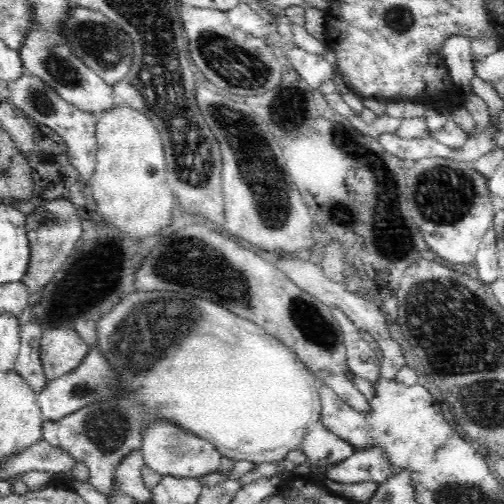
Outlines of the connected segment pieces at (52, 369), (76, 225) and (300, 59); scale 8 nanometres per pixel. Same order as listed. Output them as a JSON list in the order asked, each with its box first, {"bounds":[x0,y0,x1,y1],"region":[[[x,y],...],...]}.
[{"bounds":[41,328,89,381],"region":[[[48,328],[41,338],[41,361],[47,381],[69,374],[84,360],[89,345],[74,328]]]},{"bounds":[22,198,83,293],"region":[[[56,198],[54,202],[40,206],[40,214],[30,213],[27,216],[27,231],[28,240],[31,243],[31,261],[22,281],[31,293],[36,293],[51,284],[50,278],[69,258],[69,254],[75,249],[76,243],[82,236],[83,224],[78,218],[76,206],[70,200]]]},{"bounds":[286,45,337,88],"region":[[[298,45],[287,51],[286,55],[298,74],[312,88],[320,88],[320,83],[328,79],[333,80],[337,75],[336,63],[331,64],[323,55],[307,52]]]}]

